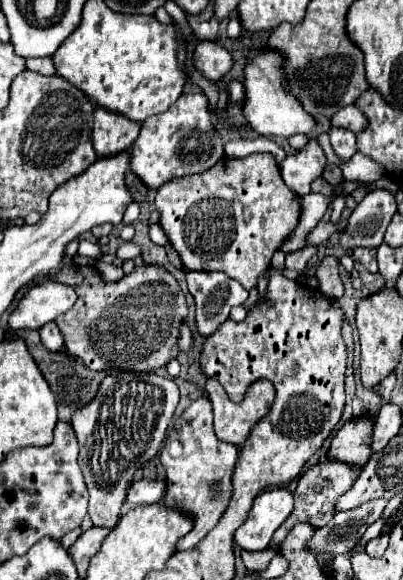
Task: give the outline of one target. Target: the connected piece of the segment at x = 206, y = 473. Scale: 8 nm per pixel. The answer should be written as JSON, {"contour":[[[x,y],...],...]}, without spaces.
{"contour":[[[200,396],[176,420],[174,428],[166,436],[164,450],[160,452],[160,464],[166,472],[166,492],[162,504],[166,508],[178,508],[194,520],[194,528],[178,540],[178,550],[196,546],[226,512],[232,498],[232,472],[236,458],[238,448],[234,444],[218,440],[218,436],[214,434],[212,402],[208,400],[208,396]]]}

